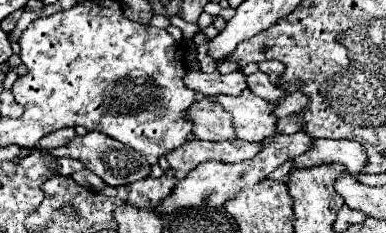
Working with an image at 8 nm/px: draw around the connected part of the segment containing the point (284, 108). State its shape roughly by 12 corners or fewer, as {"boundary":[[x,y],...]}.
{"boundary":[[301,91],[289,93],[275,105],[277,117],[303,111],[309,97]]}

